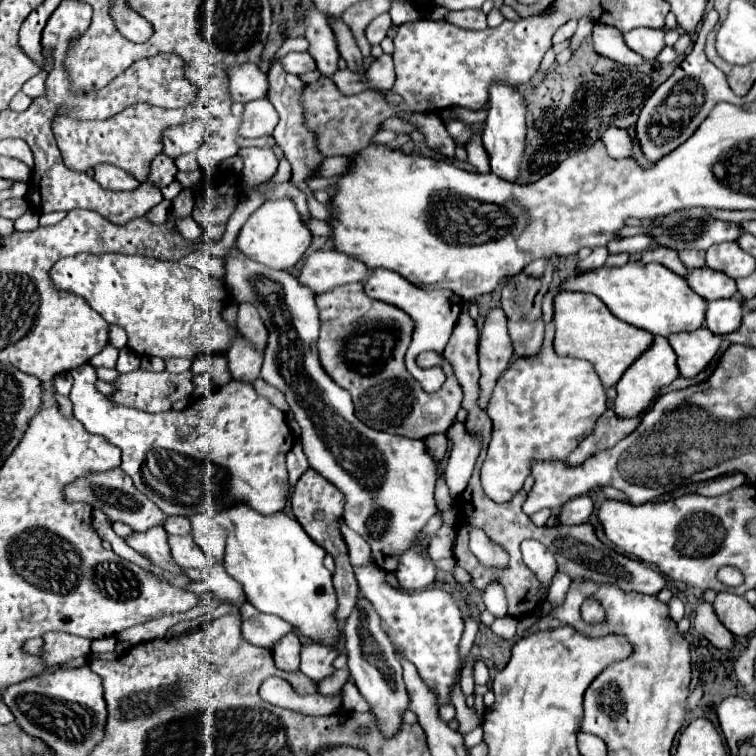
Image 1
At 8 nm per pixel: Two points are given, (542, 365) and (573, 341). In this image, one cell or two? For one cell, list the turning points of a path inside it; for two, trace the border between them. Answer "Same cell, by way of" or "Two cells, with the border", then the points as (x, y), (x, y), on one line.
Two cells, with the border (553, 321), (555, 325), (553, 340), (555, 352), (562, 357), (583, 359), (593, 364), (597, 376), (599, 376), (606, 389)

